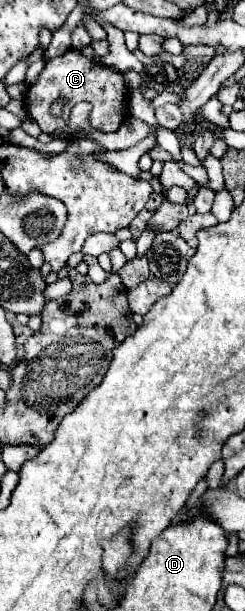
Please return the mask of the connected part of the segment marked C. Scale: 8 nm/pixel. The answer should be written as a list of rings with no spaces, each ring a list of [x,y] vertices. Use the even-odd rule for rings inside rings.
[[[67,51],[59,57],[53,57],[45,63],[45,69],[39,73],[37,81],[27,89],[27,113],[29,117],[41,127],[43,133],[53,133],[55,129],[61,129],[69,121],[69,111],[79,101],[89,101],[93,105],[91,111],[91,125],[99,131],[117,131],[129,117],[129,87],[125,85],[123,73],[99,65],[97,61],[91,61],[83,57],[79,51]],[[61,99],[63,111],[59,117],[51,115],[51,103]]]

